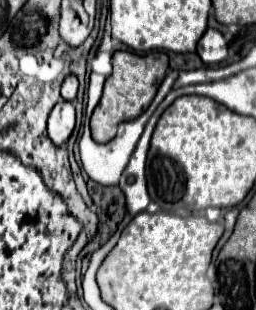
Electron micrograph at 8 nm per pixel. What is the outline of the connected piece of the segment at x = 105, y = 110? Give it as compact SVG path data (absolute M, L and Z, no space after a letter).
M115 51L113 73L105 81L103 97L91 117L91 133L97 143L111 141L117 133L119 123L135 119L135 117L139 117L139 113L143 113L147 109L147 105L153 101L159 85L163 83L163 77L167 73L167 63L169 63L169 59L163 51L151 51L145 55L137 55L131 51Z

